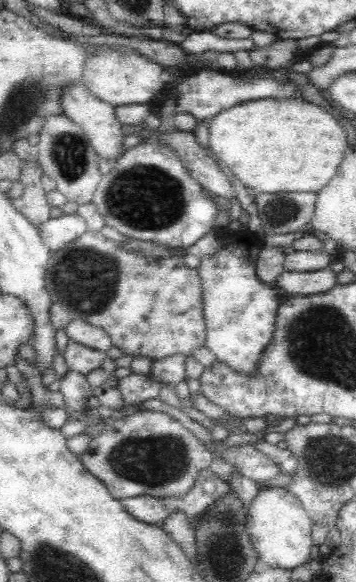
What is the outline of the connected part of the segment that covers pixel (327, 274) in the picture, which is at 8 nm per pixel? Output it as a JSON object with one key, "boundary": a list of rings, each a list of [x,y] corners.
{"boundary":[[[327,266],[317,271],[301,273],[285,271],[277,279],[277,285],[289,296],[327,293],[339,285],[337,268],[338,266]]]}

